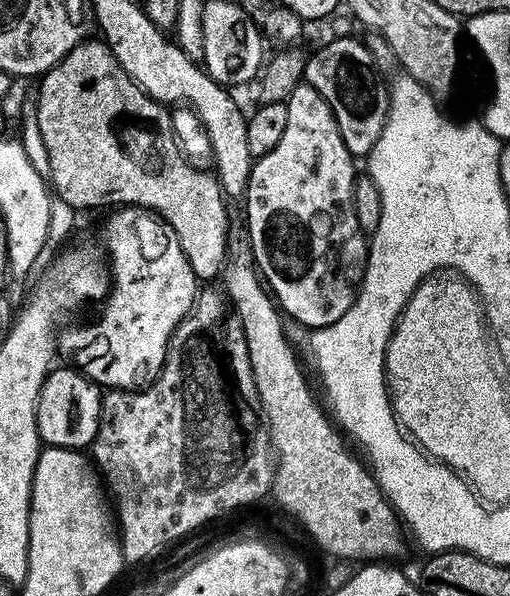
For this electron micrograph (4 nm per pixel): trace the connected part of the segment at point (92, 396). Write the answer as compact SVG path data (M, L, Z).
M55 367L42 383L36 410L38 439L52 448L86 450L93 445L96 430L100 426L103 389L73 367L65 367Z

